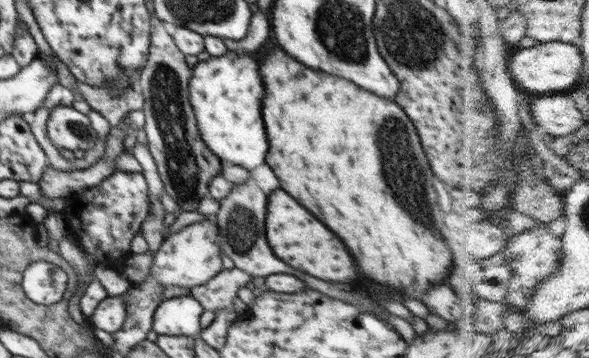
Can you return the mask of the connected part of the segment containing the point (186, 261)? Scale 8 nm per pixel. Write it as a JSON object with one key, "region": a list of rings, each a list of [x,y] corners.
{"region":[[[213,218],[189,224],[163,240],[153,255],[149,274],[163,287],[184,286],[192,289],[195,286],[201,286],[223,270],[220,249],[219,230]]]}

